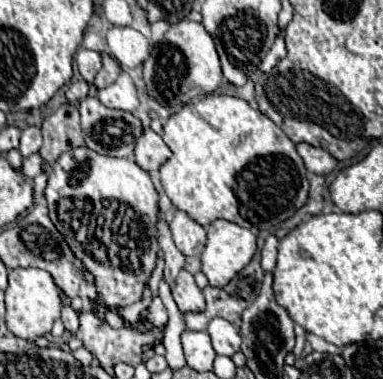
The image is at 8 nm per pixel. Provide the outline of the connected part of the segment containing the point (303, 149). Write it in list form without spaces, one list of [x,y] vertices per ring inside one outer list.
[[[299,143],[297,153],[305,161],[307,171],[315,173],[315,175],[329,175],[337,165],[337,161],[335,161],[335,157],[331,153],[327,153],[321,147],[313,147],[309,143]]]

